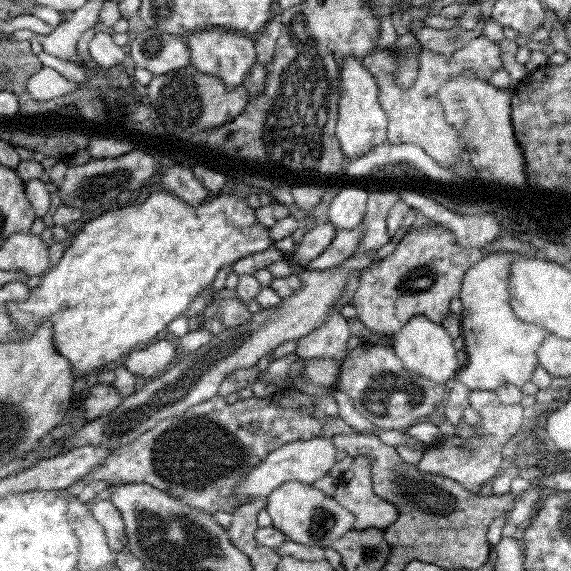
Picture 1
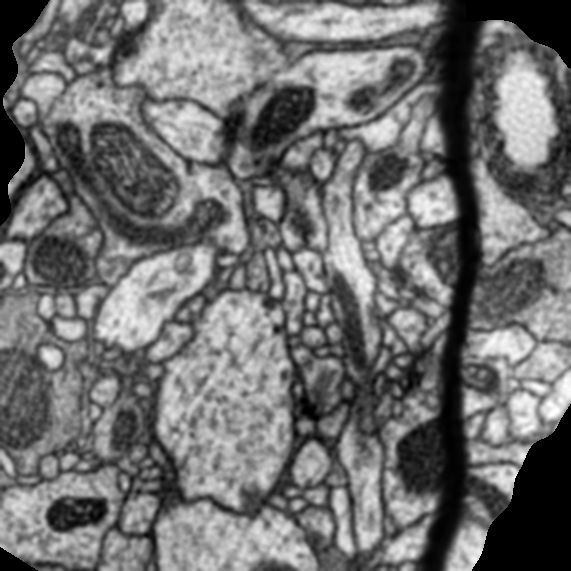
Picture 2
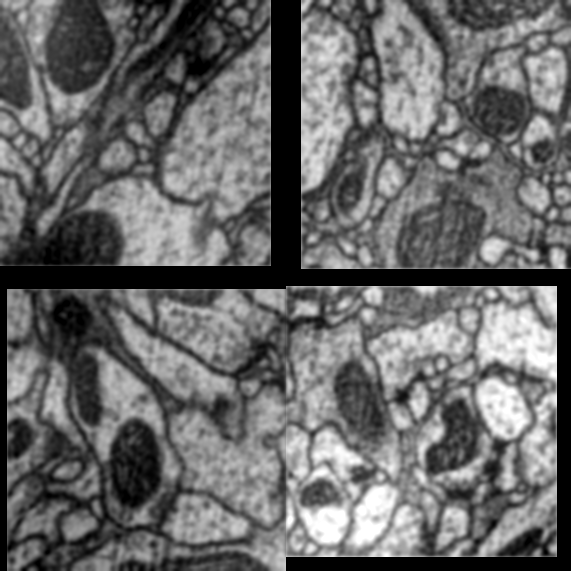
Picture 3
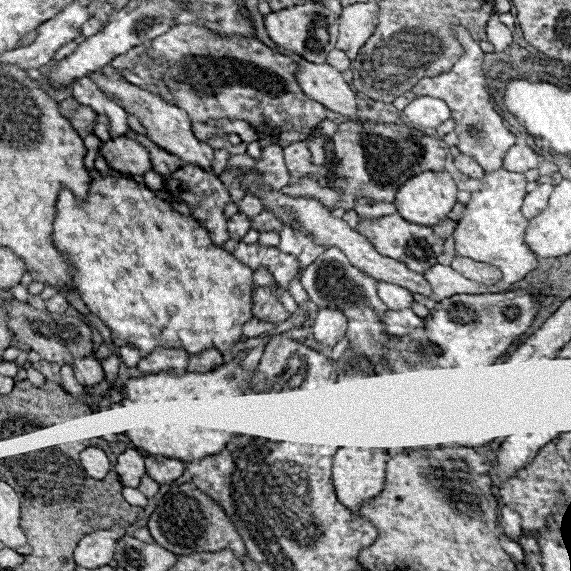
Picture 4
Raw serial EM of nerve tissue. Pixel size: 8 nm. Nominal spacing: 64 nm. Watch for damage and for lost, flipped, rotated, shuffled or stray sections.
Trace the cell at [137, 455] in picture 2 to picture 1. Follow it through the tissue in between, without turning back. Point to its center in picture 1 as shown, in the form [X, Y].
[64, 215]

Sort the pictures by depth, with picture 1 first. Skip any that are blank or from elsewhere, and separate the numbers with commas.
1, 3, 2, 4

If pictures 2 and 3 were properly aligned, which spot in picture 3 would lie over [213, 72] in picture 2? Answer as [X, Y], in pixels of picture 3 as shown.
[205, 458]

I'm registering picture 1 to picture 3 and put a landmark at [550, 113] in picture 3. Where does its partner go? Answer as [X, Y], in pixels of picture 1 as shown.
[185, 43]

